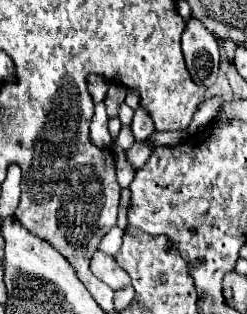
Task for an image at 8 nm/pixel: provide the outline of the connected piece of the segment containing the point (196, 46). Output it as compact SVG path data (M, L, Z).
M191 18L181 36L181 48L191 78L205 88L213 86L219 72L219 46L215 36L199 20Z

